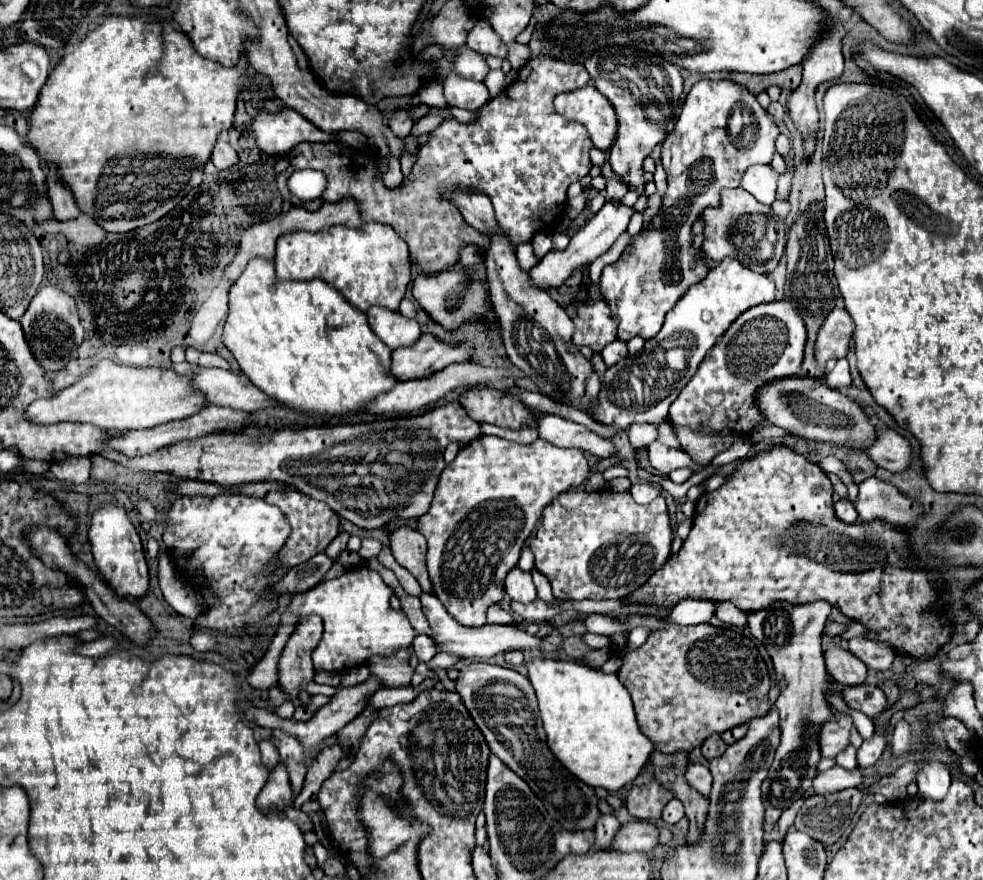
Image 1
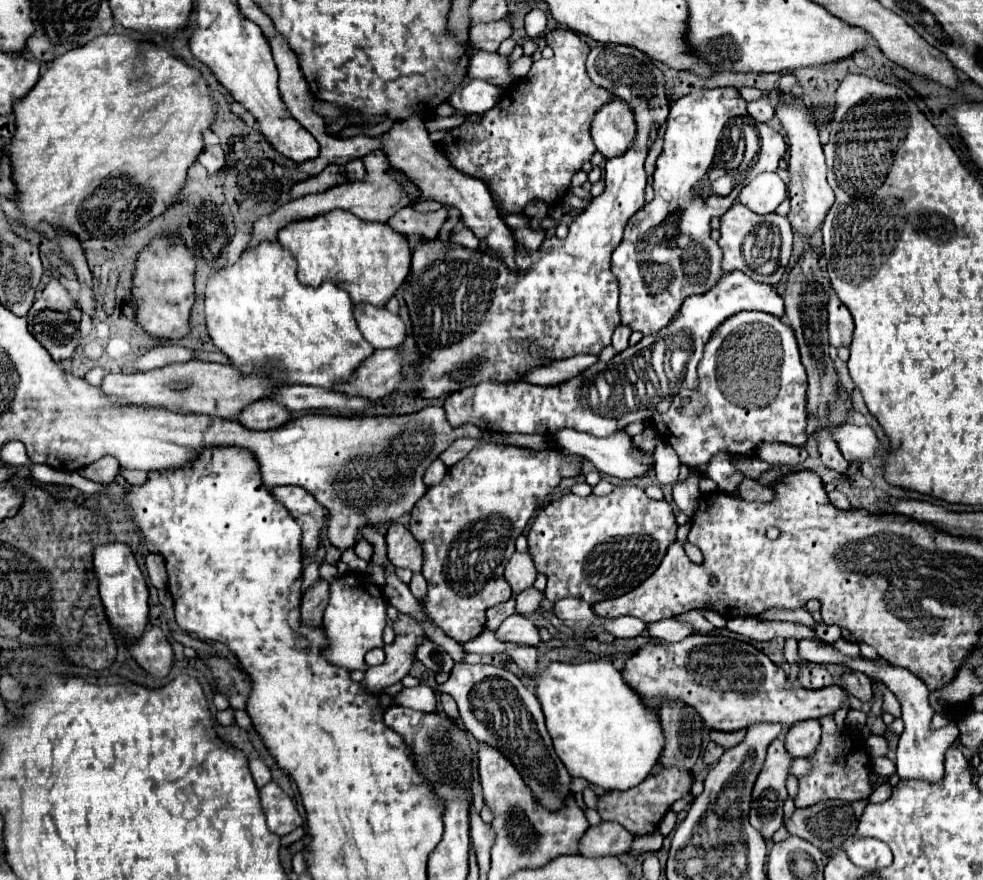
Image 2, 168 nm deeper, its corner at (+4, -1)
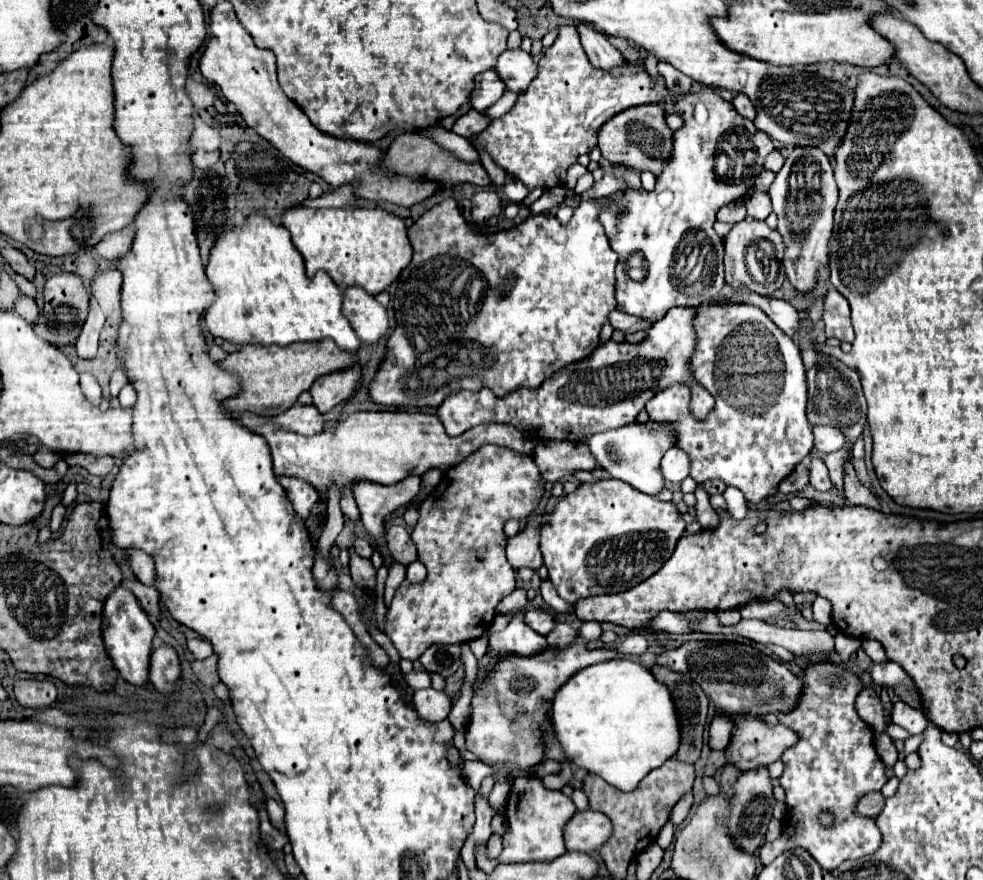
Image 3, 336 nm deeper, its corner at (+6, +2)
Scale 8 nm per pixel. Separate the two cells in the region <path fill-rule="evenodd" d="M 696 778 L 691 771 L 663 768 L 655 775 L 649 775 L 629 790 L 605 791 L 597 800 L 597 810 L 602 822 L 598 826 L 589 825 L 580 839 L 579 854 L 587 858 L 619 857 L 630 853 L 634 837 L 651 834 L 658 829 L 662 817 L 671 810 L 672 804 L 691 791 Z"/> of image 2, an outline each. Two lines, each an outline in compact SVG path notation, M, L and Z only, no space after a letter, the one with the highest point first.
M661 767L658 773L650 774L629 790L605 791L596 802L597 810L603 821L618 822L635 836L651 834L658 829L659 822L671 810L672 804L691 791L695 779L691 771Z
M602 821L598 826L589 825L580 839L579 854L587 858L619 857L630 853L634 837L618 822Z

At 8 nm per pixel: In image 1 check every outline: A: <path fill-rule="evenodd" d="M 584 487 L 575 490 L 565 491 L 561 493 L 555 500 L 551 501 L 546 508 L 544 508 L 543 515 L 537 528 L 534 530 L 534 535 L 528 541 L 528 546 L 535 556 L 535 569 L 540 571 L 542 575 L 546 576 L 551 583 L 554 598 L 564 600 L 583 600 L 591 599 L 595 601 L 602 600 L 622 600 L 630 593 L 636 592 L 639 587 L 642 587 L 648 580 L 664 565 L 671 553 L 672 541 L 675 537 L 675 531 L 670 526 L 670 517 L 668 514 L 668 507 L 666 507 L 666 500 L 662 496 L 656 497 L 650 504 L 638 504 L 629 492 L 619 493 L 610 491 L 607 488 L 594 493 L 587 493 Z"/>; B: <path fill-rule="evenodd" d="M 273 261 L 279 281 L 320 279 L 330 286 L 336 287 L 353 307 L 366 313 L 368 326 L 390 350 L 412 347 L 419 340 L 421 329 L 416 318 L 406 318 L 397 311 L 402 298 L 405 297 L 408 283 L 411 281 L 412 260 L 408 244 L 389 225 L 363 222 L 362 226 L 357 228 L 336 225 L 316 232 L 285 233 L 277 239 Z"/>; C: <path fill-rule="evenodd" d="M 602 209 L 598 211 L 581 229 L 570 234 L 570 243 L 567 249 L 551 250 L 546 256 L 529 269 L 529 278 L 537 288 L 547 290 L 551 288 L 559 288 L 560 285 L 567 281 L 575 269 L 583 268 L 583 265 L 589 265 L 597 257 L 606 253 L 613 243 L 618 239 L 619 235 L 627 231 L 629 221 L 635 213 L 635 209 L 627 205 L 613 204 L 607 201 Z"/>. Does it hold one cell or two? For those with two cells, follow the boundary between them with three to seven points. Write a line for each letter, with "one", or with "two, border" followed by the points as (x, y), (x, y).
A: one
B: two, border (364, 311), (376, 304), (396, 311)
C: one

